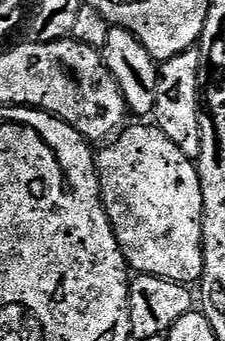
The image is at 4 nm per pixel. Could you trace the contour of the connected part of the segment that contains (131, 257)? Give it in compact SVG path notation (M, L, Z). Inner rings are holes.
M137 122L134 128L126 127L120 134L114 135L112 139L104 145L102 152L96 153L97 161L97 177L99 178L99 186L101 187L101 201L105 207L107 218L113 227L115 238L121 247L121 253L125 259L125 263L129 265L134 273L143 276L158 276L159 278L167 278L171 282L179 282L186 286L193 286L200 281L203 274L203 246L201 245L201 215L203 214L203 190L199 182L199 174L197 173L197 165L185 157L183 150L179 150L179 146L175 146L175 142L171 142L171 138L167 138L167 134L163 134L152 123Z

